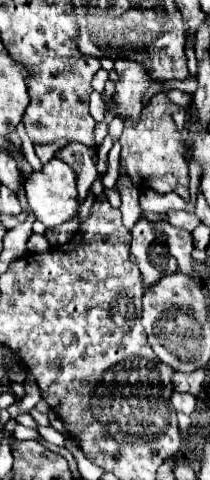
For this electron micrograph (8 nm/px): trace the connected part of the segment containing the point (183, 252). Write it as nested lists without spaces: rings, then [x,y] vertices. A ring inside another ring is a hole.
[[[157,220],[153,222],[153,230],[157,234],[165,236],[165,244],[169,248],[169,252],[177,258],[181,272],[191,272],[191,252],[193,252],[193,238],[191,232],[187,232],[185,228],[177,228],[173,224],[169,224],[167,220]]]

